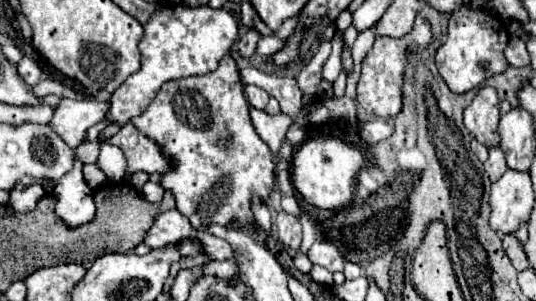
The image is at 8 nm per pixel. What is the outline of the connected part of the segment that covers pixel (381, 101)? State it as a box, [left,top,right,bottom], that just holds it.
[357,16,431,118]

